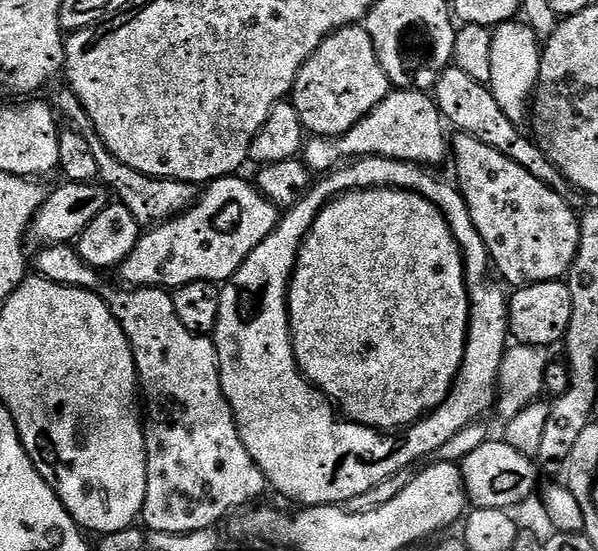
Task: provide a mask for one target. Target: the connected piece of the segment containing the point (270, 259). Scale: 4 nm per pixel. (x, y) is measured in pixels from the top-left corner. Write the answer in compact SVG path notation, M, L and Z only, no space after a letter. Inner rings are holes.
M369 156L337 168L323 179L317 180L300 198L300 202L281 216L276 230L266 235L266 239L262 239L262 243L258 243L254 251L250 251L246 263L242 263L239 271L220 290L220 314L214 340L224 398L227 399L232 414L236 417L242 443L246 451L250 451L250 459L254 459L254 463L264 472L265 482L271 488L273 485L282 496L297 501L297 506L343 506L358 495L366 495L366 491L378 487L378 483L382 483L387 477L411 470L413 468L411 465L415 461L423 462L428 459L423 457L428 457L431 453L432 456L439 454L440 449L446 447L446 443L450 443L454 435L458 435L458 431L477 424L484 419L480 417L486 416L491 409L493 412L497 404L502 359L510 348L508 327L510 297L507 292L504 294L503 284L488 285L492 277L494 278L492 258L488 255L486 243L482 243L482 235L478 235L478 227L474 227L474 219L470 217L464 194L451 180L448 182L446 178L439 177L436 173L439 172L409 161ZM375 188L409 189L412 193L421 193L434 203L434 207L438 207L438 211L442 211L464 256L468 299L472 302L472 318L468 321L468 343L460 373L448 393L448 398L434 412L429 413L416 424L409 425L407 429L397 432L395 436L360 425L357 421L342 419L336 406L319 389L309 385L308 380L296 366L296 356L292 346L292 324L288 322L288 285L292 282L292 273L296 270L296 256L300 253L300 245L306 239L314 219L324 210L324 206L331 198L358 189Z

